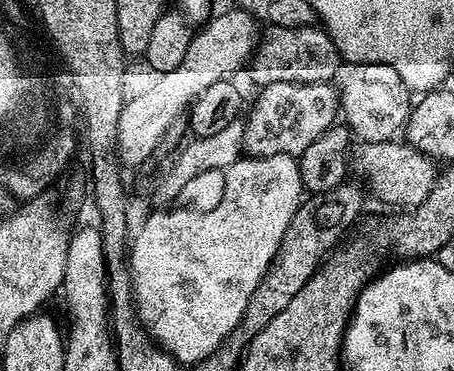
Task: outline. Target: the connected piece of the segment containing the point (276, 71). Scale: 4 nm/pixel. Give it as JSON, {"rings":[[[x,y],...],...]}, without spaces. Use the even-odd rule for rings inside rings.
{"rings":[[[272,26],[271,32],[267,36],[260,38],[257,43],[257,50],[253,55],[253,64],[251,75],[259,82],[260,88],[268,87],[271,83],[277,81],[289,81],[290,83],[331,83],[335,78],[337,69],[341,62],[339,51],[335,47],[335,40],[327,34],[326,30],[318,26],[306,27],[277,27]]]}

